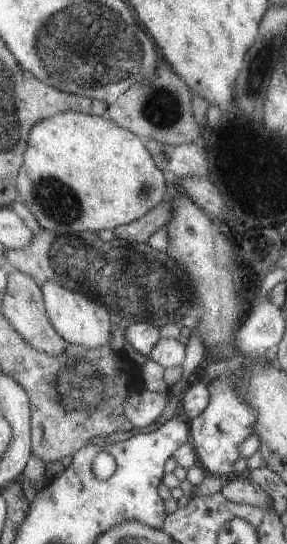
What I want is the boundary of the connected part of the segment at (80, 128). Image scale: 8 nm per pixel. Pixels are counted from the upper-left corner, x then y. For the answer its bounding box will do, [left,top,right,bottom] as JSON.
[17,111,166,235]

